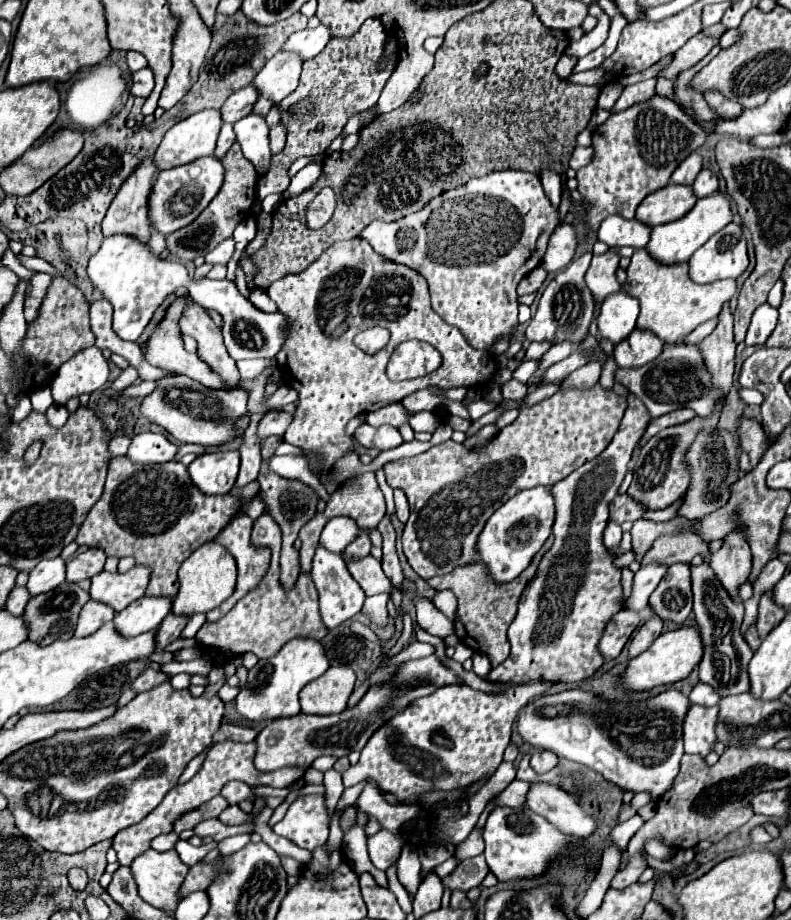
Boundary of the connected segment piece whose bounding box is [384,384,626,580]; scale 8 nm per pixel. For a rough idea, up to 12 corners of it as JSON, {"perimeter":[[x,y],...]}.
{"perimeter":[[566,388],[480,452],[384,464],[422,576],[472,562],[490,514],[618,432],[626,398]]}

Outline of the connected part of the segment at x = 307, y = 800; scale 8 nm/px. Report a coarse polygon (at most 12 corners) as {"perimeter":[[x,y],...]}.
{"perimeter":[[324,796],[294,800],[274,833],[307,850],[328,838]]}

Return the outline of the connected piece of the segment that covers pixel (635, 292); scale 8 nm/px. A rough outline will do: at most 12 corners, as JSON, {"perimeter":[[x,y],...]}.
{"perimeter":[[640,248],[622,290],[636,328],[676,344],[718,316],[736,280],[700,286]]}

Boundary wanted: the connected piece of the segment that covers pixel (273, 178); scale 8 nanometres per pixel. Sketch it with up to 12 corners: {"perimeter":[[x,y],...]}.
{"perimeter":[[366,20],[302,64],[278,104],[288,132],[256,208],[288,168],[324,154],[352,114],[378,102],[386,30]]}

